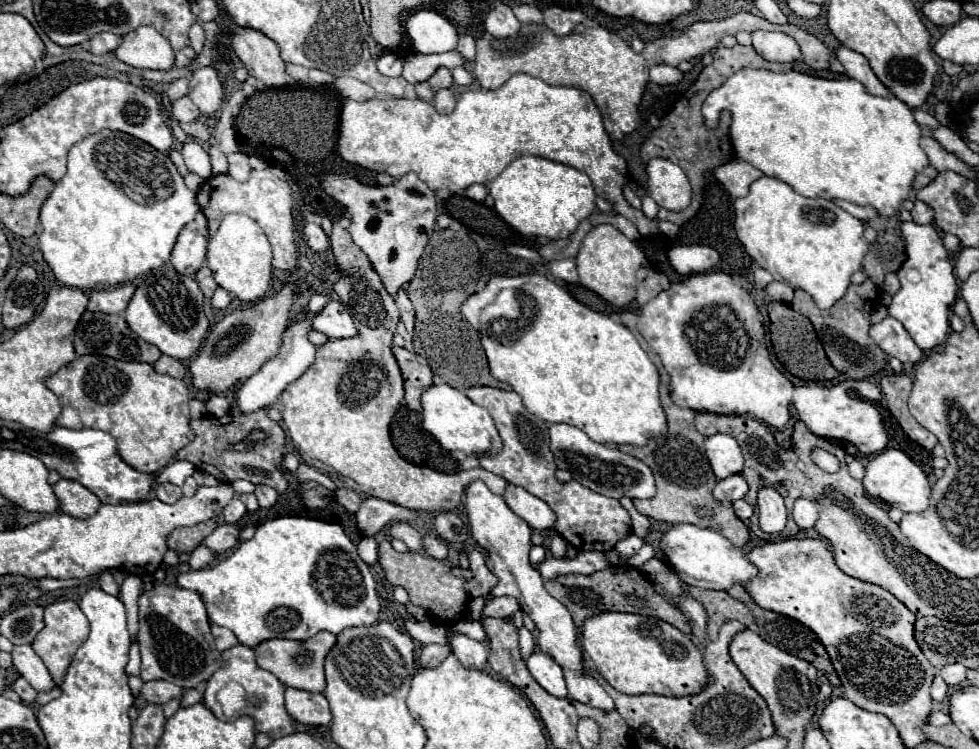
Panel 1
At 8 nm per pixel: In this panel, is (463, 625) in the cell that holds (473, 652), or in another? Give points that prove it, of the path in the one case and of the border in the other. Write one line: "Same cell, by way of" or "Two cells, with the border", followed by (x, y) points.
Two cells, with the border (453, 630), (459, 631), (460, 633), (465, 633), (466, 635), (468, 635), (468, 637), (471, 637), (472, 639), (479, 641), (480, 643), (487, 643)

